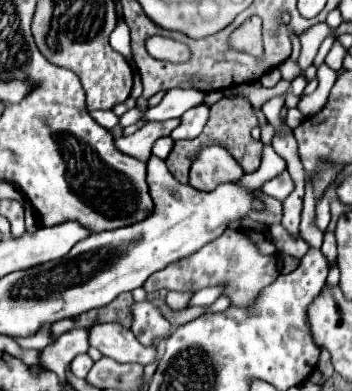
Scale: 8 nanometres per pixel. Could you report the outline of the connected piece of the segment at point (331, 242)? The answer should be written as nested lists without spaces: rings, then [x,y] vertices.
[[[324,232],[324,244],[322,244],[322,252],[328,258],[328,262],[332,262],[336,258],[336,240],[332,232]]]

